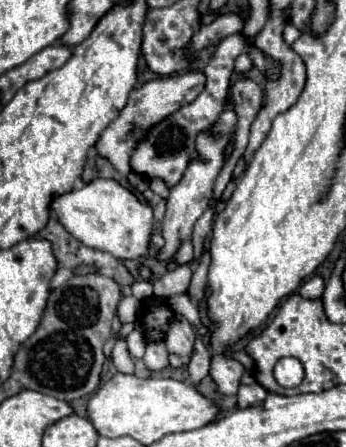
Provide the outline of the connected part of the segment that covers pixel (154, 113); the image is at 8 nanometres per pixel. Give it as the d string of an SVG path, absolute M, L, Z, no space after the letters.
M188 70L188 72L182 72L182 74L156 78L156 80L150 80L146 84L142 84L140 88L134 88L130 92L128 104L122 108L120 116L116 120L112 120L106 126L106 130L100 134L100 138L94 146L96 156L102 156L102 158L110 160L116 170L128 174L130 172L128 156L132 156L132 148L136 148L136 140L140 140L140 136L144 136L144 132L148 128L152 128L152 124L164 120L164 116L170 116L180 106L196 100L196 96L204 90L204 86L206 86L204 72L202 70Z

